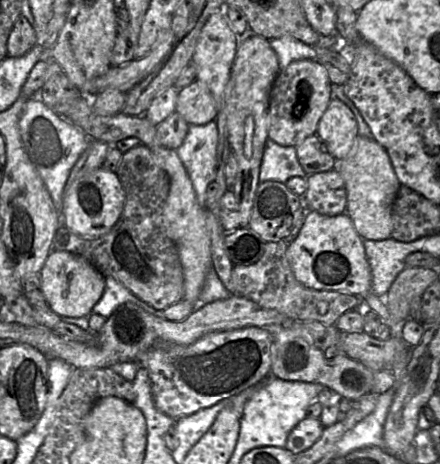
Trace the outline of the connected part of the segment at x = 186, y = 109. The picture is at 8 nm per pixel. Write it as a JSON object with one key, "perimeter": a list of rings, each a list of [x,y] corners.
{"perimeter":[[[196,80],[189,86],[179,90],[176,112],[189,125],[205,125],[217,116],[216,102],[207,85]]]}

